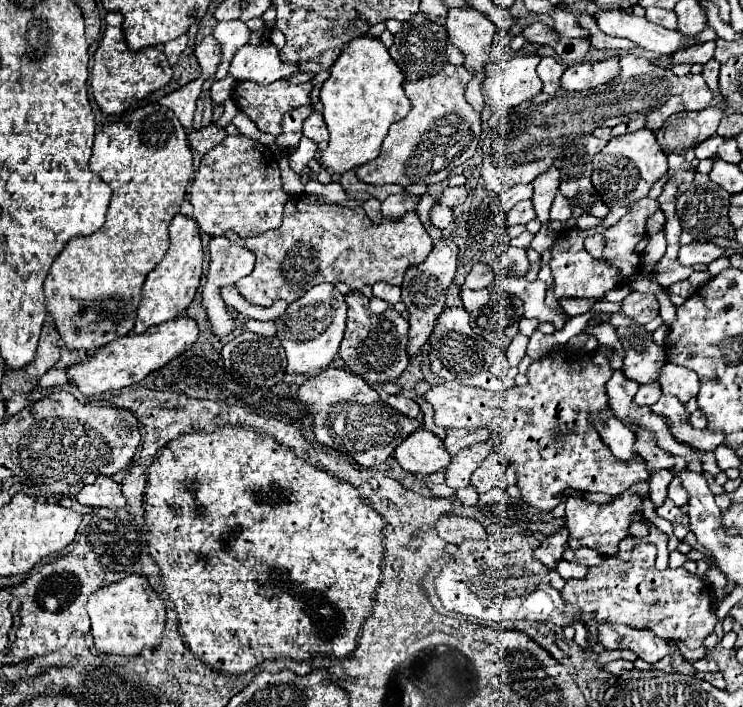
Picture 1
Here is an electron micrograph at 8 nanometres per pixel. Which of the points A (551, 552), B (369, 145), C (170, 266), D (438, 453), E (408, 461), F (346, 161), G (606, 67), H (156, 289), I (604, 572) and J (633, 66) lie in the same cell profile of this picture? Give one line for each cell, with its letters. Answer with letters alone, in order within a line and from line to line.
A
B F
C H
D E
G
I
J

